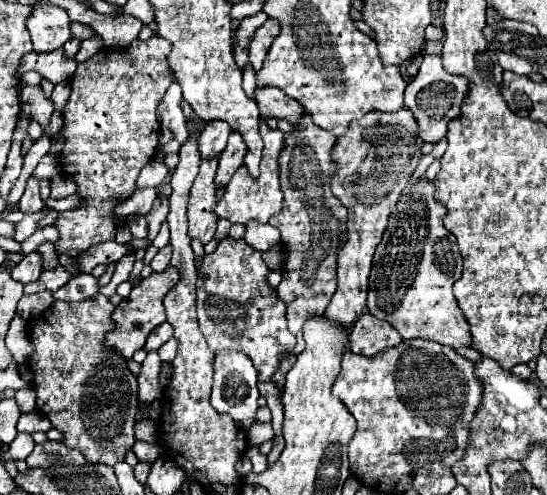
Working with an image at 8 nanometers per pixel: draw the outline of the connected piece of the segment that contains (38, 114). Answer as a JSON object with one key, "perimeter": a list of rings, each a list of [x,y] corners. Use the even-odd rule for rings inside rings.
{"perimeter":[[[23,85],[23,87],[19,89],[19,99],[31,103],[31,115],[33,115],[33,119],[43,127],[43,135],[47,135],[49,119],[51,119],[51,113],[53,113],[53,105],[51,105],[51,101],[45,97],[45,93],[41,91],[41,87],[39,87],[39,85],[35,85],[35,87]]]}

